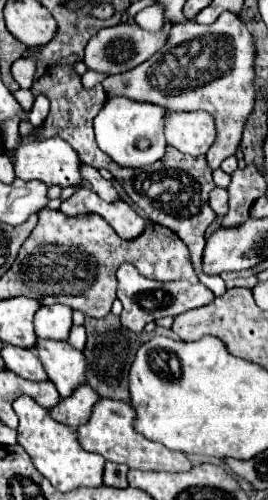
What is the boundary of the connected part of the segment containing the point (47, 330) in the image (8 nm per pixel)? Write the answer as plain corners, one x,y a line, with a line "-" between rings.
50,305
40,307
36,317
36,335
42,339
54,339
54,341
66,341
72,329
72,309
66,305

